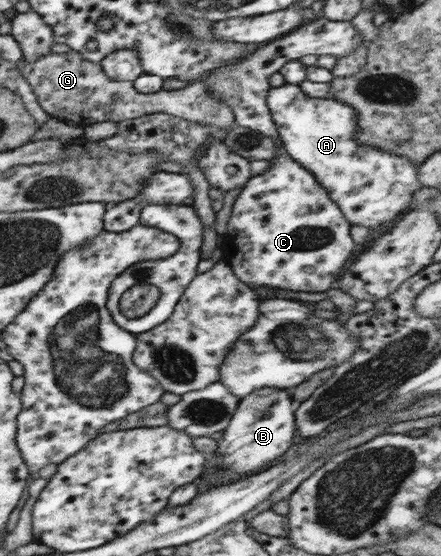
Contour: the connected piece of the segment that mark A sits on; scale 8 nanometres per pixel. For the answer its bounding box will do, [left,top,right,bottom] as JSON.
[267,82,423,234]

